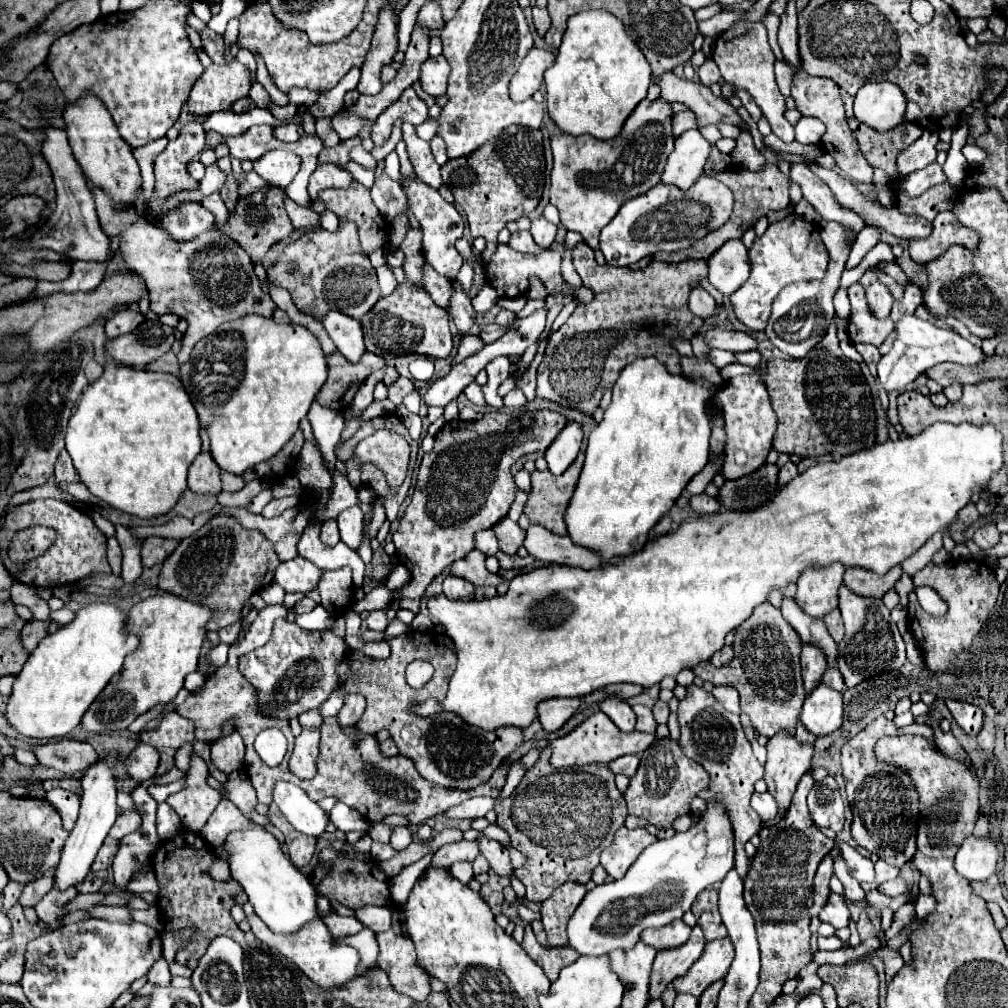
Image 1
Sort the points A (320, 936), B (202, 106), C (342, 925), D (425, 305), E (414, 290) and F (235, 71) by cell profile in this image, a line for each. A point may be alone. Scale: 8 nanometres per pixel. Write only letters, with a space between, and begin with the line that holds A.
A
B F
C
D E

